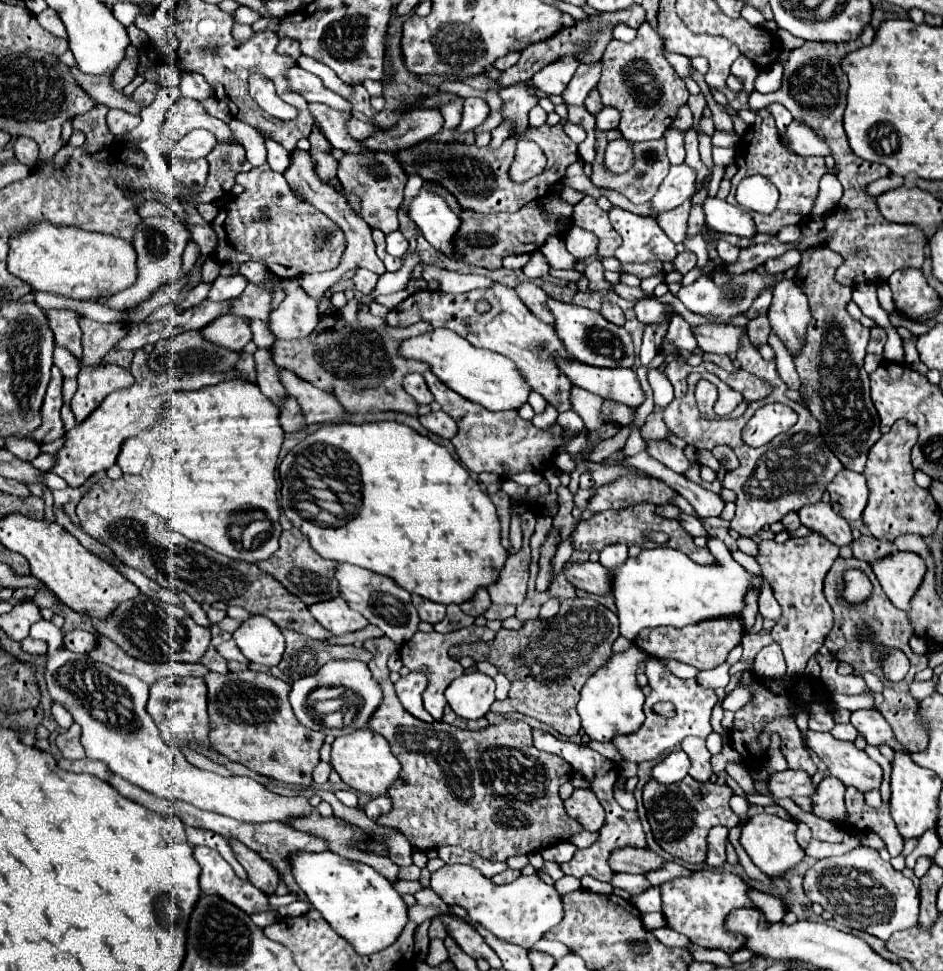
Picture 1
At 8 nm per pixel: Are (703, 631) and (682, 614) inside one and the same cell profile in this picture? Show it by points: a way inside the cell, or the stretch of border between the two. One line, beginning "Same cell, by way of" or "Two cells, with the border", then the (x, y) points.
Two cells, with the border (633, 641), (643, 629), (656, 629), (660, 626), (683, 628), (684, 626), (697, 624), (704, 620), (724, 616), (740, 616)

